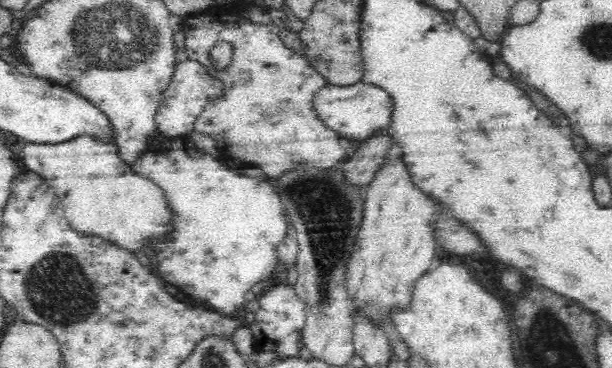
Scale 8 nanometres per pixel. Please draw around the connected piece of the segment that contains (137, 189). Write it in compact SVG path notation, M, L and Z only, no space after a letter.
M82 136L72 139L70 143L41 144L26 143L26 147L17 153L24 161L24 168L42 176L57 193L57 198L64 205L68 219L72 219L72 227L80 227L80 231L96 231L104 239L116 239L120 247L138 253L141 247L149 245L148 239L160 239L166 235L169 227L168 211L164 211L163 193L148 183L149 179L138 177L132 172L132 167L122 164L117 146L105 141L95 141L93 137Z

